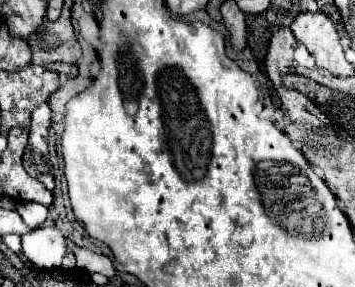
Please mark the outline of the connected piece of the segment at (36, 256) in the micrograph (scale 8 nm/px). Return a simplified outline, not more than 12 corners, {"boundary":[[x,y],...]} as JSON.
{"boundary":[[55,226],[21,236],[21,252],[37,268],[59,268],[65,242]]}

